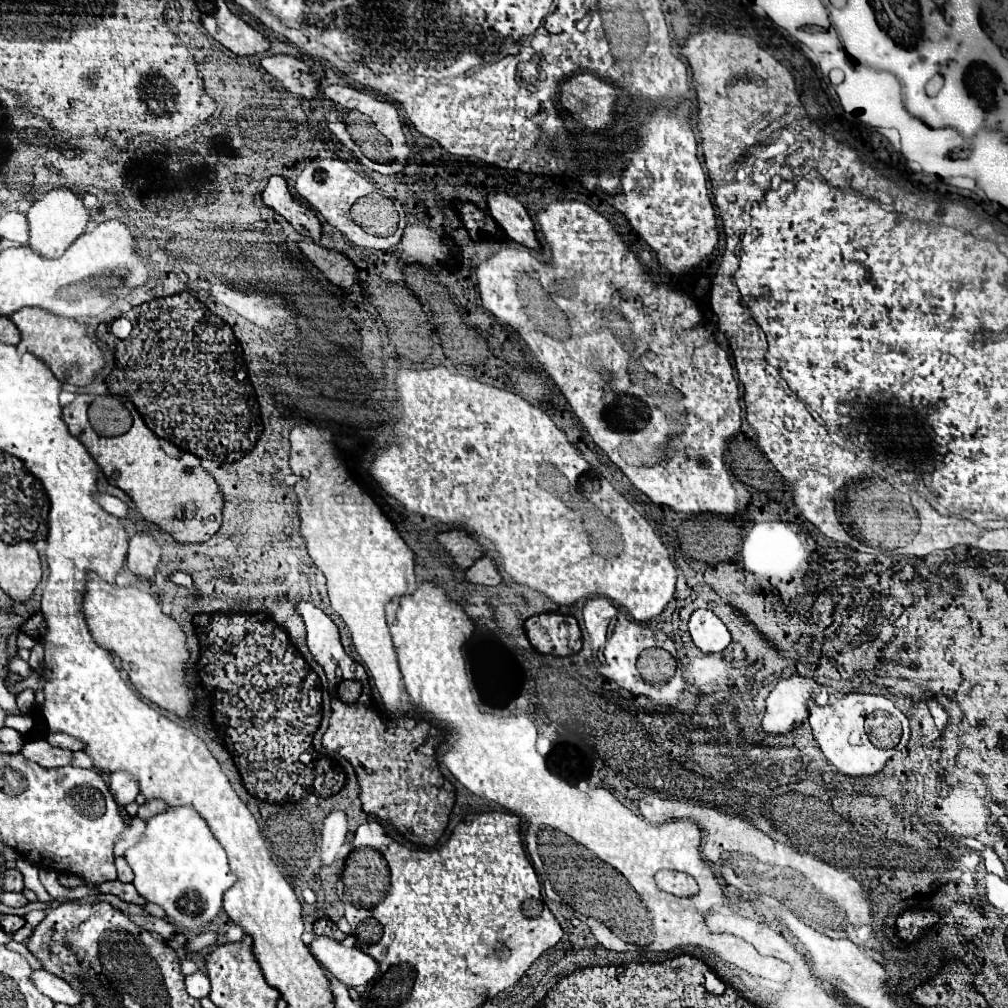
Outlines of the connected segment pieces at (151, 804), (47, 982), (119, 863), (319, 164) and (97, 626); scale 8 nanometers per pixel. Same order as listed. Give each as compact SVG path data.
M147 801L147 803L143 803L143 805L139 807L137 817L143 819L143 821L147 821L147 819L151 819L151 815L157 815L157 813L163 811L165 807L167 807L167 805L165 805L163 801Z
M35 969L31 973L31 981L35 983L35 987L51 997L55 1003L65 1003L65 1005L77 1005L81 1001L81 995L77 991L73 991L63 979L59 979L57 975L43 971L43 969Z
M123 857L115 859L115 867L117 867L117 879L121 883L131 883L133 881L133 871L131 871L131 867L127 865L127 861Z
M313 159L305 169L303 169L303 175L299 175L299 183L295 185L295 189L299 191L299 197L303 197L303 201L307 205L313 205L321 215L323 219L337 227L351 243L355 245L361 245L361 247L369 247L369 249L389 249L391 245L399 243L401 239L401 233L393 233L389 237L375 237L375 235L369 235L365 233L359 225L353 223L351 215L349 215L349 209L351 205L363 197L363 195L369 195L369 193L375 193L377 187L371 185L365 177L361 177L359 173L355 173L353 169L347 167L345 161L341 159Z
M89 571L83 593L83 615L95 643L121 659L123 671L127 671L133 687L145 699L179 717L189 717L193 693L187 687L183 673L183 665L189 659L185 633L171 617L163 615L159 601L153 595L131 585L119 587L107 583Z

